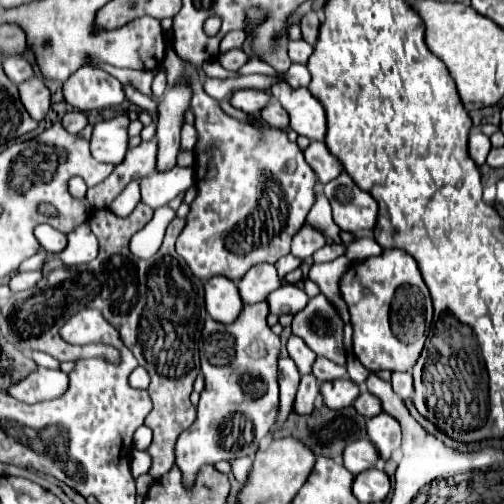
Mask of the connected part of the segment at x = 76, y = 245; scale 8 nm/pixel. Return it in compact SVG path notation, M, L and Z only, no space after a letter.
M87 222L69 233L67 239L69 239L67 247L61 253L57 253L57 259L61 259L63 265L73 267L73 265L89 263L97 255L97 239Z

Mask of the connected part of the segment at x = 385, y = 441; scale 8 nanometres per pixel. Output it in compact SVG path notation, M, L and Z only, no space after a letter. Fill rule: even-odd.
M379 413L367 421L367 435L379 449L383 461L401 445L401 425L389 413Z

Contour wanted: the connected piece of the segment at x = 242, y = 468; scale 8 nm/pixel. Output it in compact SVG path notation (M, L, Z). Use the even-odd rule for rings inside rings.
M241 457L241 459L231 461L231 465L233 465L233 475L237 477L237 481L247 483L247 479L251 475L251 469L253 469L253 461L249 457Z

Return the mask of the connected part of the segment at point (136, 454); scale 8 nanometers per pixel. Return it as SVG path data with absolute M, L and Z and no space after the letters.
M133 451L131 453L131 475L139 477L143 473L147 473L151 467L151 457L147 457L147 453L143 451Z

